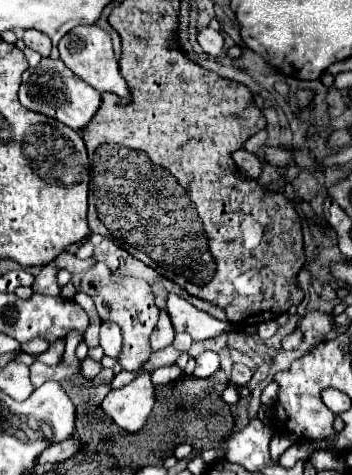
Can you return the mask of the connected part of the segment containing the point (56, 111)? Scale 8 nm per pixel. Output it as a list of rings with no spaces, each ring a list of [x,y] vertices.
[[[25,30],[23,42],[25,42],[27,48],[33,48],[35,52],[39,52],[43,56],[43,60],[41,60],[39,66],[27,68],[23,72],[23,80],[21,80],[21,88],[19,88],[21,104],[27,110],[41,112],[41,114],[45,114],[49,118],[59,120],[59,122],[75,128],[77,132],[83,130],[83,126],[87,126],[89,120],[99,110],[101,94],[95,88],[91,88],[89,84],[85,84],[81,78],[77,78],[61,60],[47,58],[49,52],[51,52],[51,40],[49,40],[49,36],[45,36],[39,30]]]

